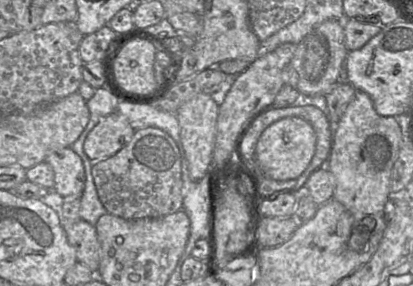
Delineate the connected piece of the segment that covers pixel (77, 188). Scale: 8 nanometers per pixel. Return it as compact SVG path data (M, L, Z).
M70 147L52 150L45 161L54 174L53 192L58 199L80 198L85 184L80 157Z

